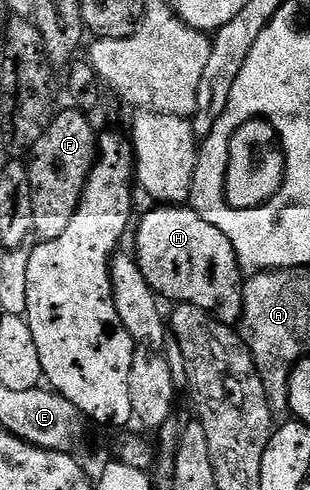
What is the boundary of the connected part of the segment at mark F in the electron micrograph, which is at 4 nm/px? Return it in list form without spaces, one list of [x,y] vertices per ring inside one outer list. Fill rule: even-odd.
[[[69,106],[69,109],[58,111],[53,117],[51,126],[39,142],[31,150],[33,157],[28,157],[27,165],[30,186],[33,190],[31,201],[34,207],[34,228],[41,240],[54,240],[71,226],[71,218],[75,218],[77,208],[81,204],[81,196],[90,176],[93,165],[99,155],[99,132],[93,129],[90,117],[84,111]]]

